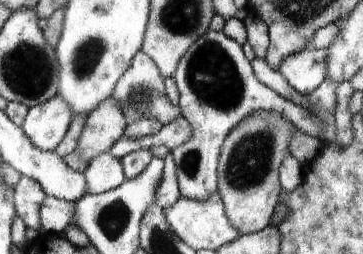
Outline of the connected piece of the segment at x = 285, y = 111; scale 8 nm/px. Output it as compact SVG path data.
M209 28L183 53L175 74L179 90L179 108L189 121L192 137L172 150L180 196L204 203L218 192L218 158L225 137L254 111L273 111L292 122L300 131L316 137L322 131L316 119L306 114L305 108L281 97L254 75L242 46Z

